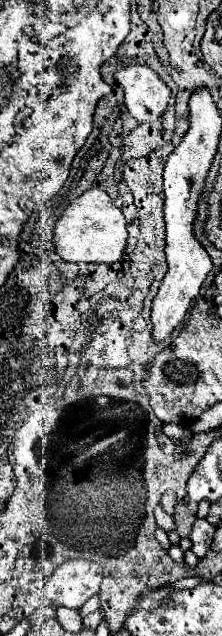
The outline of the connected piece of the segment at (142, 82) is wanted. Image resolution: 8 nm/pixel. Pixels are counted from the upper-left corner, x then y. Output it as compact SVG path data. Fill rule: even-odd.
M130 65L114 73L114 81L124 89L130 115L138 121L156 121L168 107L170 89L146 65Z

